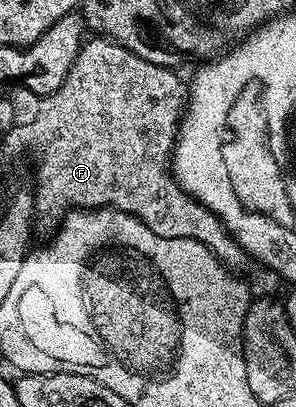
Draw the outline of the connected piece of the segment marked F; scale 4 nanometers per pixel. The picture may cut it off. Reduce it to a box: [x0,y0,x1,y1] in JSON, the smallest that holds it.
[23,36,249,272]

